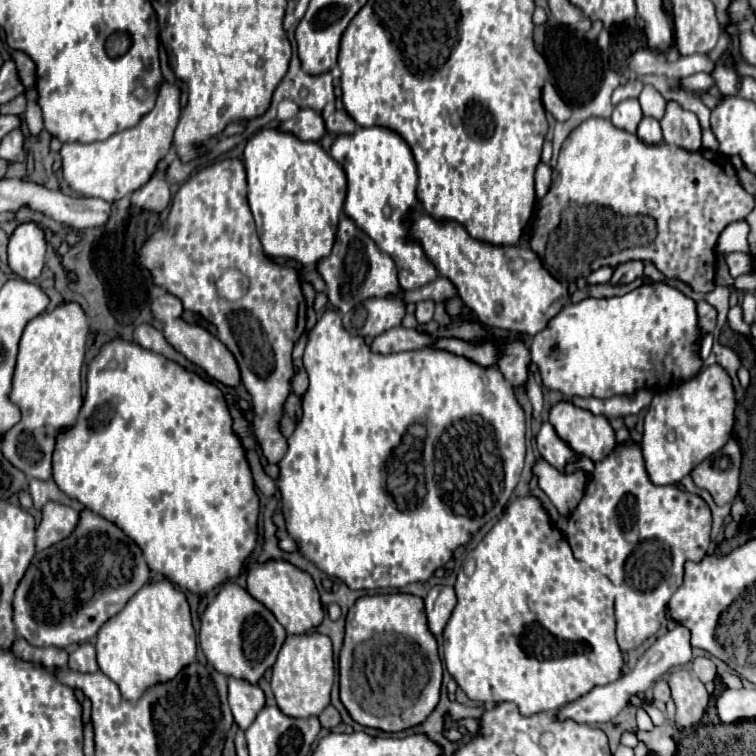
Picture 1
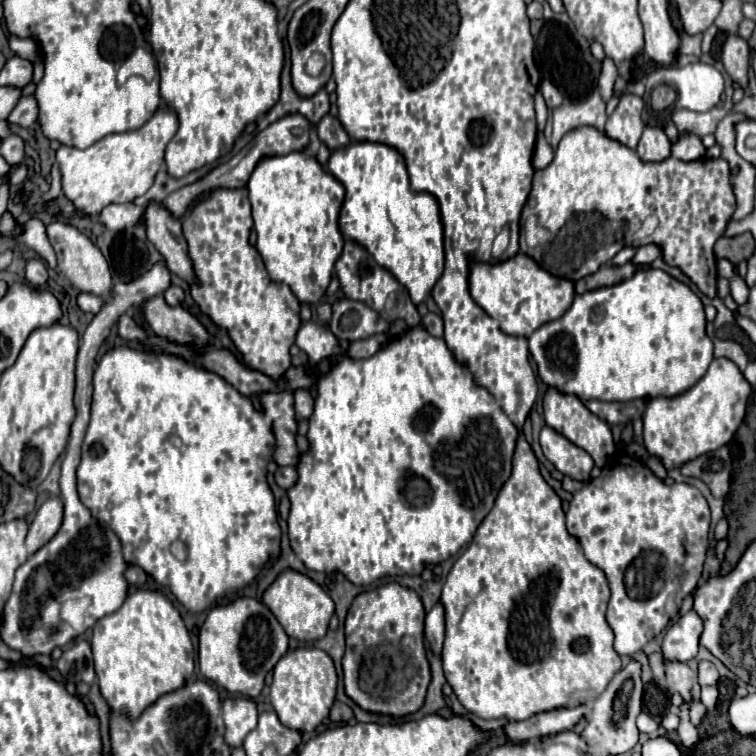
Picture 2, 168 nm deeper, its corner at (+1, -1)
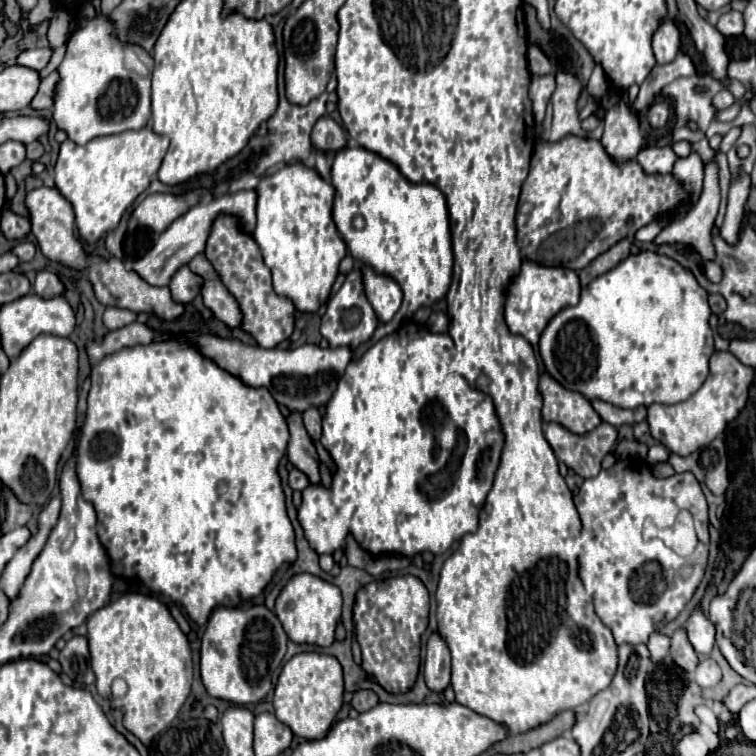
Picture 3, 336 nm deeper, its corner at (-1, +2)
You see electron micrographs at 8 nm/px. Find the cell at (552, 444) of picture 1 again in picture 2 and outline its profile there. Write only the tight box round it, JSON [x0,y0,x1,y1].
[540,426,594,480]

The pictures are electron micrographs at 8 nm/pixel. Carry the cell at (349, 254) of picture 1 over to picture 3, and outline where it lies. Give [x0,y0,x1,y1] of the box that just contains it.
[364,267,402,323]

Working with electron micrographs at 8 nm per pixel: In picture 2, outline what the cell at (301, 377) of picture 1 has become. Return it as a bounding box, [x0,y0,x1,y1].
[294,388,314,420]

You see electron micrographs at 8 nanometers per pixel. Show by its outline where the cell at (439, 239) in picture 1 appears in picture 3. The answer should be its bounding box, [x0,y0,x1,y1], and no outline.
[506,261,580,345]

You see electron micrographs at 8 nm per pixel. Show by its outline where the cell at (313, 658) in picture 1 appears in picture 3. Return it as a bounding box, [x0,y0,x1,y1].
[274,653,344,739]

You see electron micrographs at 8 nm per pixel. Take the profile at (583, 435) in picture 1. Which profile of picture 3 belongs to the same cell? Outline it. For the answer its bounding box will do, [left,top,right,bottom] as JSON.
[538,373,602,433]

